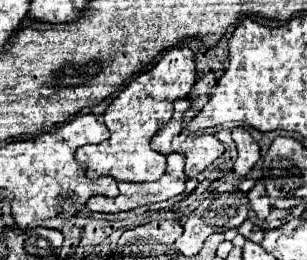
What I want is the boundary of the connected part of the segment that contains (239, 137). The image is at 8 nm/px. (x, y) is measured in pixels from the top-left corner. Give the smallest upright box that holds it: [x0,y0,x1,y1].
[233,127,261,177]

